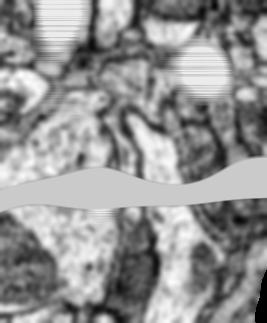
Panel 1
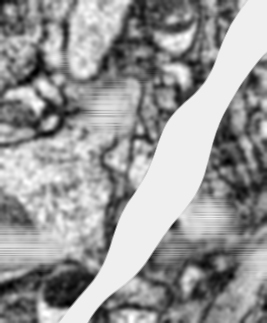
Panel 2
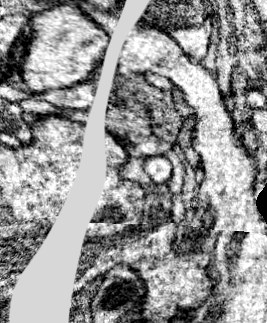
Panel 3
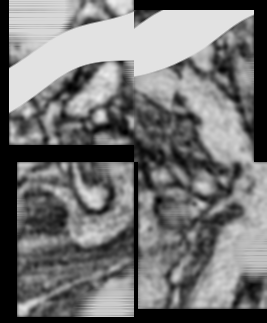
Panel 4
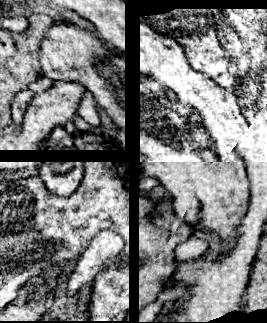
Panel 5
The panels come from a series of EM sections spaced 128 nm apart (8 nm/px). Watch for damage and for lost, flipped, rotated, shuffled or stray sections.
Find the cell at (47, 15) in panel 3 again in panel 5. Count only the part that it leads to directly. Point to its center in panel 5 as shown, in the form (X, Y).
(52, 109)

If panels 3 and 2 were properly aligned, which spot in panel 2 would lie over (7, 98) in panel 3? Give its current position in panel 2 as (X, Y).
(41, 97)

